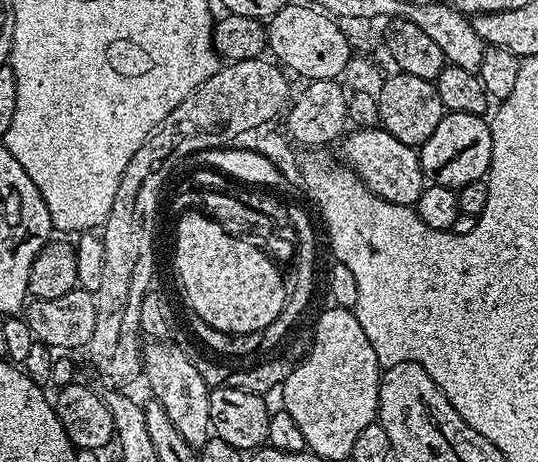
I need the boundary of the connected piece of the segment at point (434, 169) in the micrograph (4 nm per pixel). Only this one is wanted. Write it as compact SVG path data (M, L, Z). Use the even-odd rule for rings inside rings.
M446 111L444 118L439 122L439 126L435 126L435 134L431 134L431 138L427 138L427 142L422 144L419 149L421 170L432 183L442 184L454 190L467 186L467 182L485 180L491 162L492 145L489 124L482 117Z

